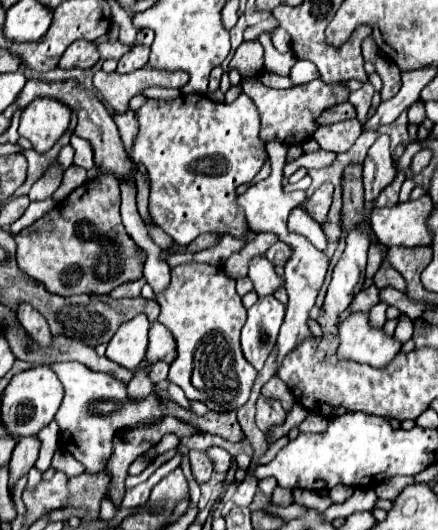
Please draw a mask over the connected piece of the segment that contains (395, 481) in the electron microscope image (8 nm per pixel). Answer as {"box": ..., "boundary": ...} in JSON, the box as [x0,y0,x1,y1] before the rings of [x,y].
{"box":[374,476,414,500],"boundary":[[[394,476],[382,484],[378,484],[374,488],[374,492],[378,494],[378,498],[386,498],[386,500],[394,500],[406,486],[410,486],[414,482],[414,476]]]}

